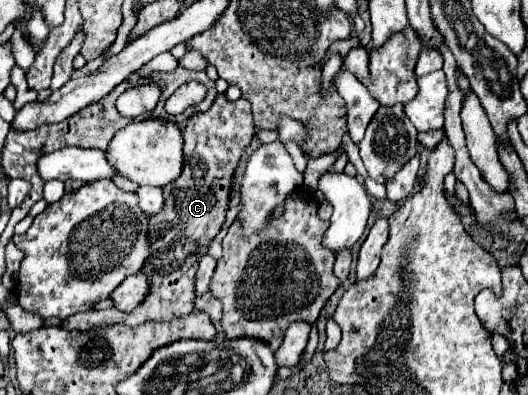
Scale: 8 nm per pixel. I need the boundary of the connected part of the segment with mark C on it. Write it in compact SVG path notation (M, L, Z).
M219 96L207 112L197 112L187 120L183 128L183 172L177 180L163 186L165 206L159 214L149 216L149 246L151 254L145 260L141 272L149 278L151 290L145 302L137 310L123 314L119 310L89 310L85 314L75 314L63 320L67 330L89 330L109 324L139 326L143 322L169 322L173 318L185 316L193 310L195 290L193 280L199 266L199 258L207 254L209 244L221 230L227 214L229 192L233 186L233 174L241 160L241 154L251 144L255 136L255 124L251 106L245 98L229 102Z

